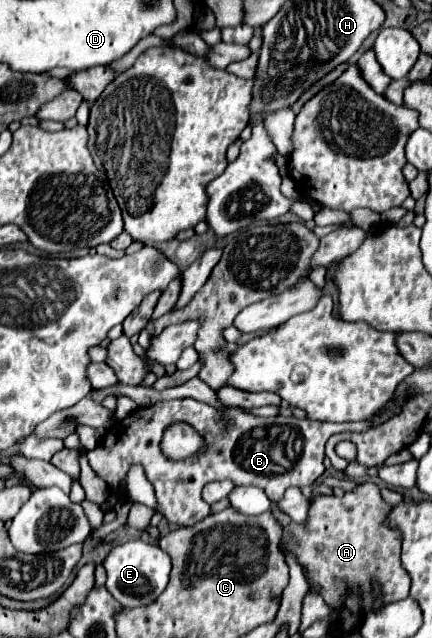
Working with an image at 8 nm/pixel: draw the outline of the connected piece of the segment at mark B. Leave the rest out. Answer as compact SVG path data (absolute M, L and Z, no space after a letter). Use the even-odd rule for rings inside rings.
M174 399L174 401L160 401L150 407L138 407L134 413L130 413L126 419L114 423L100 445L92 451L88 451L88 459L92 463L92 469L98 477L102 477L110 489L114 489L120 497L126 497L124 489L124 477L132 463L140 463L146 471L148 481L156 489L156 513L160 513L170 525L178 527L192 527L200 519L206 519L211 515L210 505L202 499L202 487L212 481L230 479L234 485L256 485L260 487L272 503L276 503L288 487L306 487L312 485L322 473L324 473L324 445L326 441L340 431L368 431L368 421L358 423L320 423L320 421L308 421L308 419L296 419L296 417L254 417L242 409L228 407L224 411L218 411L206 403L200 403L196 399ZM172 423L188 423L194 427L196 433L204 435L204 447L208 451L200 451L200 455L192 455L192 459L180 459L172 461L162 455L160 441Z

